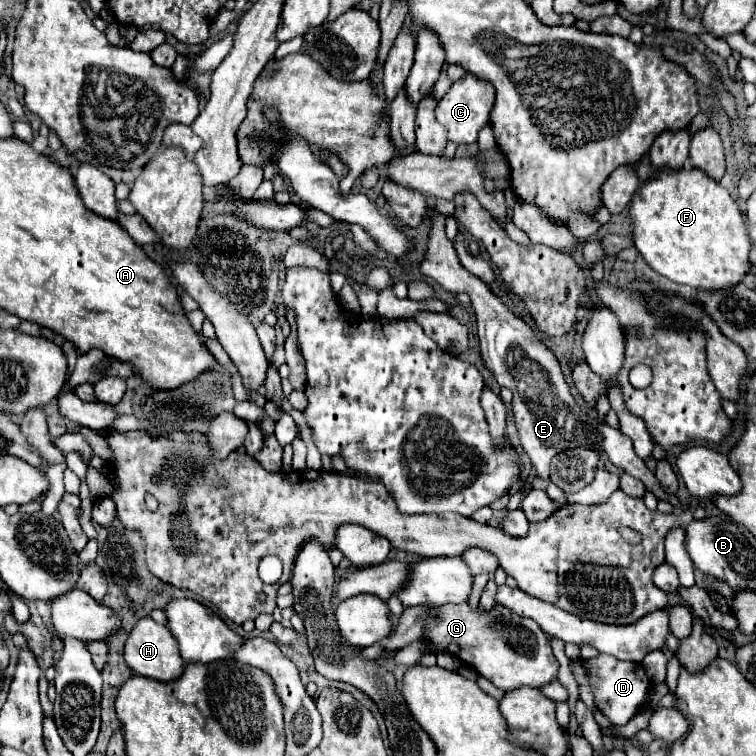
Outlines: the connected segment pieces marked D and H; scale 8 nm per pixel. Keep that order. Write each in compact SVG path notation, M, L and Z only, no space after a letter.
M600 654L596 658L576 658L576 664L582 668L584 678L594 694L594 704L596 708L616 726L626 724L638 710L640 706L646 704L646 694L650 690L650 678L646 676L642 664L636 662L624 662L624 660L616 660L612 656Z
M142 618L132 628L132 632L128 636L128 642L124 644L124 652L122 654L124 654L126 664L136 674L142 674L142 676L148 676L148 678L156 678L156 680L178 678L182 668L184 668L184 660L180 658L180 652L178 652L176 640L172 638L172 632L164 624L154 622L152 618Z

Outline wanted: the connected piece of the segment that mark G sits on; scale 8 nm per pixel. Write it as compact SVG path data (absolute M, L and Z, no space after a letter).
M468 602L428 608L424 638L436 652L448 652L462 664L476 668L500 690L520 686L540 688L558 674L558 660L552 654L546 634L530 618L520 618L500 604L486 612L478 610L478 606L470 608Z

